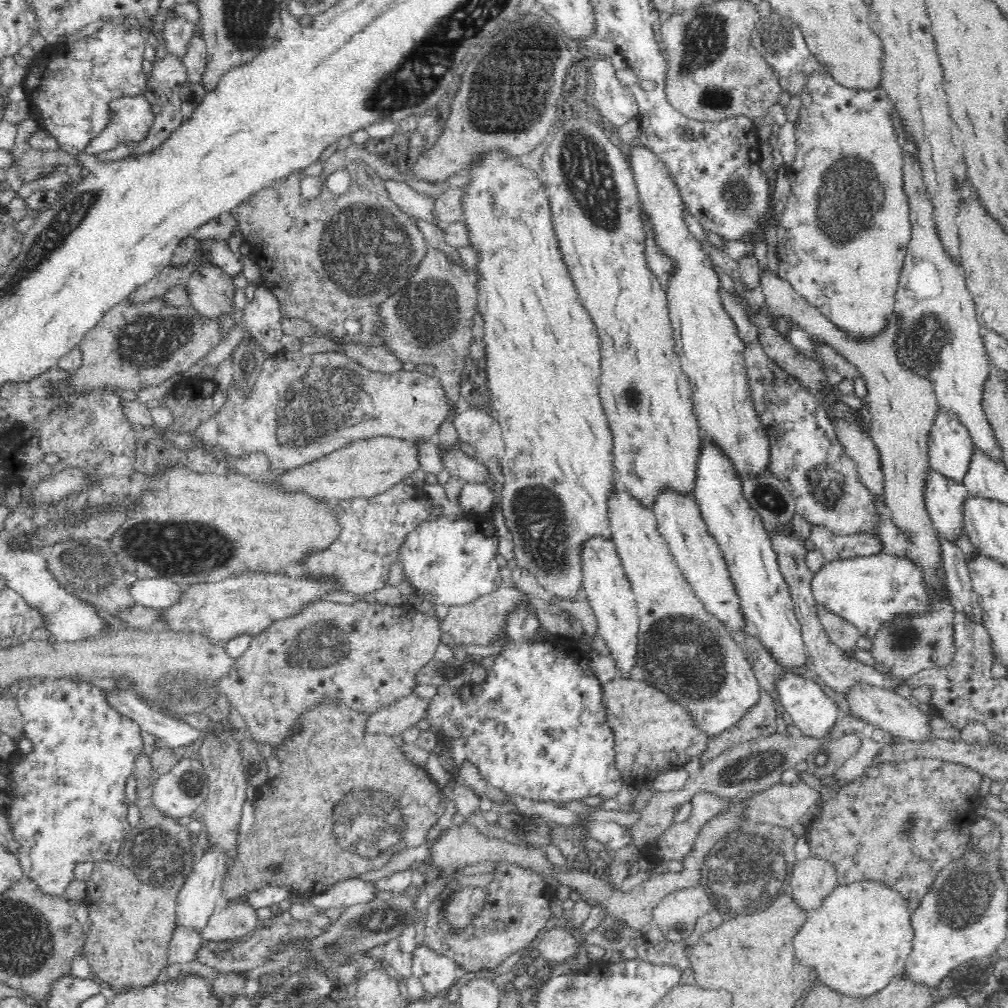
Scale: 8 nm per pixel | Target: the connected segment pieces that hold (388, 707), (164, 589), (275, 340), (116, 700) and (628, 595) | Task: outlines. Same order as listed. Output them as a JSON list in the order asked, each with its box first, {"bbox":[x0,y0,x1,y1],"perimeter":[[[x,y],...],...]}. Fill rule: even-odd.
[{"bbox":[368,690,432,737],"perimeter":[[[416,690],[382,705],[370,716],[368,729],[386,737],[400,735],[429,719],[432,699],[420,696]]]},{"bbox":[127,576,182,610],"perimeter":[[[138,576],[138,580],[134,580],[127,589],[128,594],[137,604],[160,610],[166,606],[172,606],[182,590],[182,584],[163,576],[145,576],[144,578]]]},{"bbox":[243,286,284,357],"perimeter":[[[260,286],[250,302],[246,303],[243,309],[243,324],[244,328],[248,330],[250,336],[256,338],[262,347],[265,348],[268,357],[274,356],[275,353],[282,350],[282,336],[284,335],[284,328],[282,328],[282,309],[280,301],[276,298],[272,289]]]},{"bbox":[102,689,204,759],"perimeter":[[[104,689],[102,690],[102,697],[104,697],[103,701],[105,704],[111,706],[111,709],[118,712],[120,716],[124,716],[138,723],[140,730],[155,736],[155,745],[164,746],[164,744],[168,744],[168,746],[172,746],[172,750],[178,753],[178,759],[183,759],[183,753],[185,752],[184,749],[186,749],[186,746],[189,746],[198,738],[204,738],[204,736],[202,736],[204,732],[200,732],[200,730],[197,730],[180,719],[176,721],[169,715],[165,715],[160,711],[154,711],[148,704],[138,700],[132,692]]]},{"bbox":[577,533,639,675],"perimeter":[[[592,533],[582,539],[577,546],[580,559],[582,591],[590,599],[590,604],[597,617],[600,635],[606,641],[615,664],[628,675],[635,664],[639,617],[637,602],[630,579],[624,570],[612,535]]]}]

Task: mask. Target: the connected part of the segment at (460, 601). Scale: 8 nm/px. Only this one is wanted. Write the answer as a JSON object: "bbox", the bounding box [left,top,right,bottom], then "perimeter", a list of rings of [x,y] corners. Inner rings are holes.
{"bbox":[396,496,502,608],"perimeter":[[[459,496],[454,501],[457,508],[459,508],[459,510],[456,510],[456,513],[449,515],[442,512],[441,514],[436,514],[434,518],[427,517],[424,520],[417,522],[415,527],[405,534],[396,553],[398,564],[400,564],[400,568],[402,568],[403,580],[409,583],[414,592],[420,596],[424,596],[425,600],[429,601],[432,605],[437,604],[448,608],[452,606],[466,605],[469,602],[478,600],[481,596],[495,591],[500,584],[502,584],[502,570],[500,570],[500,566],[498,565],[498,554],[500,554],[500,536],[498,536],[498,527],[496,528],[496,526],[494,526],[494,516],[491,512],[477,513],[476,511],[467,511],[460,506]]]}

